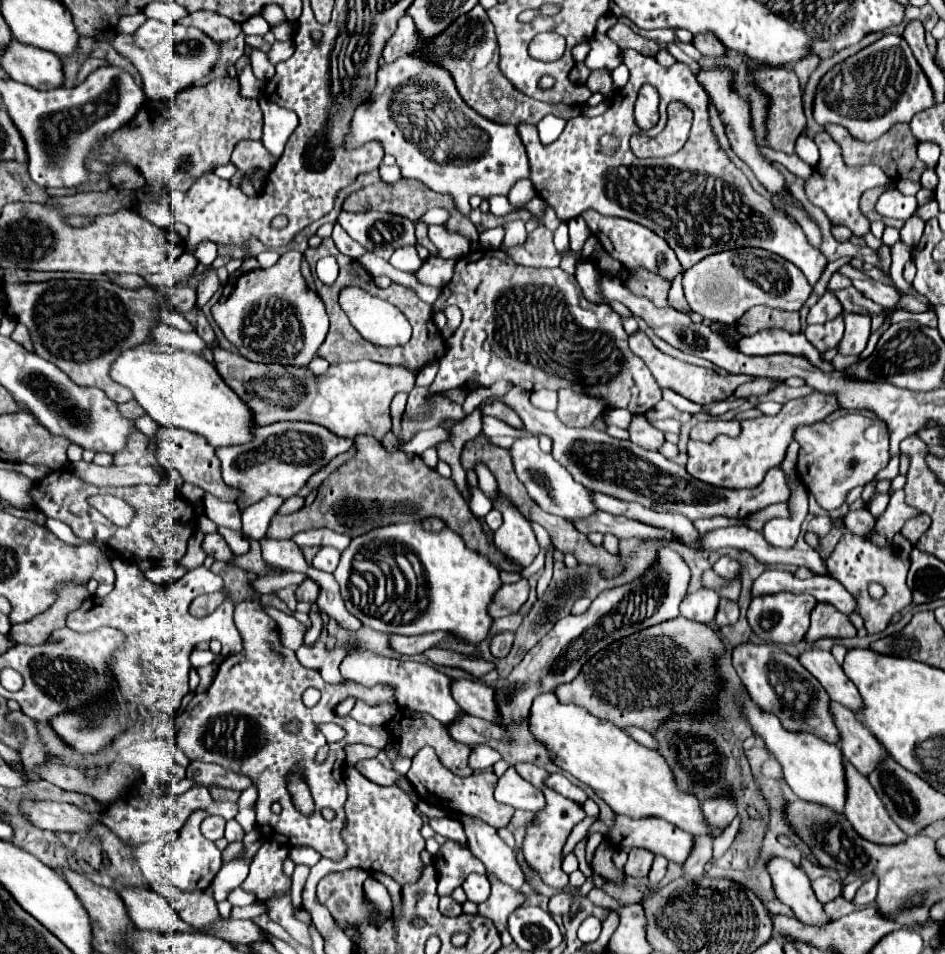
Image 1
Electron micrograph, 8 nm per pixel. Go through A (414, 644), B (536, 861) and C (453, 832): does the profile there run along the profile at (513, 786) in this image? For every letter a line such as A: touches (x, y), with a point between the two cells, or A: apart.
A: apart
B: touches (535, 787)
C: apart

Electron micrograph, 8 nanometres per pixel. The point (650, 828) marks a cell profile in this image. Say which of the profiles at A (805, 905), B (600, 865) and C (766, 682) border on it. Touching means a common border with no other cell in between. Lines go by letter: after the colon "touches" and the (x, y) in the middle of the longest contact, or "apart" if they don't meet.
A: apart
B: touches (611, 843)
C: apart

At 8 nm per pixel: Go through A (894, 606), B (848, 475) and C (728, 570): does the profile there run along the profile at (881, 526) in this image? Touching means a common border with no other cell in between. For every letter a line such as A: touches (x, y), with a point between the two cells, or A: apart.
A: touches (876, 543)
B: apart
C: apart

